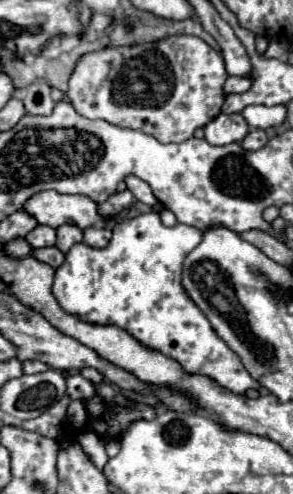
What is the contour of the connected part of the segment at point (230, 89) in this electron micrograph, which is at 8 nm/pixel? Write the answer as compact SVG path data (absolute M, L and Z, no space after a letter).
M253 75L247 77L229 77L229 81L225 83L225 93L245 93L249 91L249 87L253 85Z

